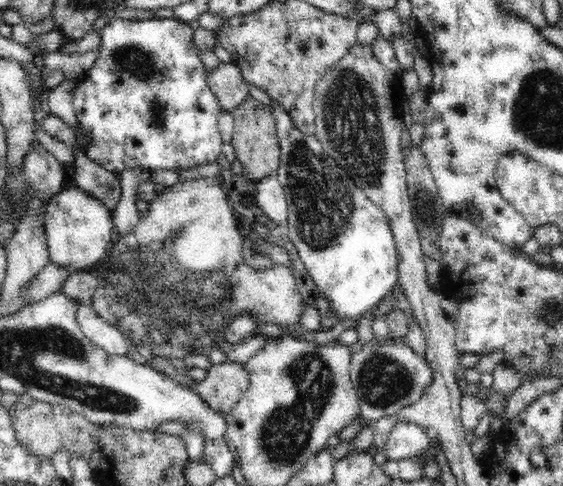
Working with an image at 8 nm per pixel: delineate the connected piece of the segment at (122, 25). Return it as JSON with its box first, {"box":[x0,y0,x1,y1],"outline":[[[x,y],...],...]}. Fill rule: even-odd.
{"box":[73,17,223,172],"outline":[[[175,17],[113,18],[100,32],[100,58],[94,61],[88,75],[78,81],[73,99],[80,128],[87,131],[91,139],[85,147],[86,157],[111,172],[136,167],[179,172],[214,163],[222,153],[223,139],[218,120],[223,109],[206,81],[209,70],[200,60],[201,51],[194,43],[194,29]]]}

